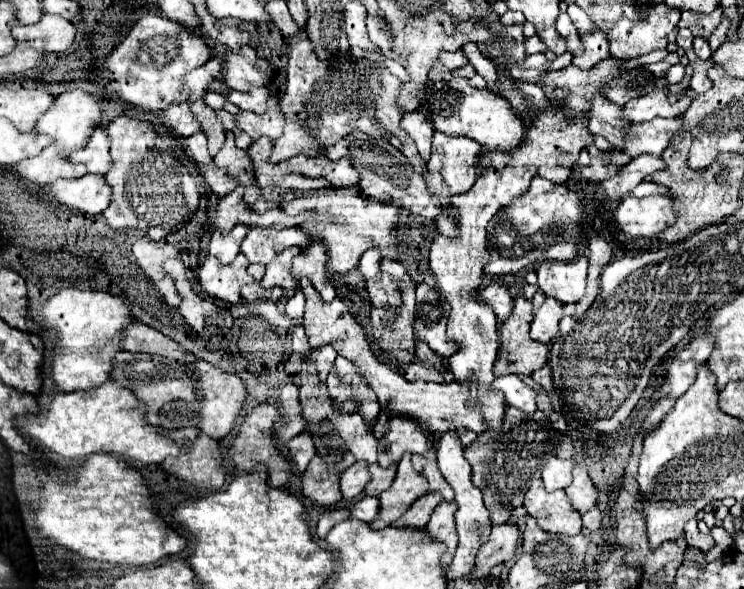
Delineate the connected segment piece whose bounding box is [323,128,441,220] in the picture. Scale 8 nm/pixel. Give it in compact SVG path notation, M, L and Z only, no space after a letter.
M355 128L349 136L341 138L337 144L325 146L323 154L329 156L329 160L339 160L341 156L347 156L351 160L351 164L361 174L359 188L361 188L361 192L365 196L375 198L379 202L399 200L399 202L403 202L403 206L407 210L411 210L413 214L421 214L427 220L433 220L437 214L441 214L439 202L429 194L425 180L413 170L409 160L397 148L393 148L387 140L373 138L373 136L369 136L369 134L365 134L365 132Z

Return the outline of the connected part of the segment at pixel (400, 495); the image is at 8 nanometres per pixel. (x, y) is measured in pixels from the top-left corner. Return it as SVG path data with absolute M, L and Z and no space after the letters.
M405 454L397 466L397 476L393 480L393 486L379 496L381 504L379 516L377 520L369 522L369 526L375 530L391 526L393 520L397 520L421 494L425 494L425 490L427 490L427 480L413 470L411 454Z

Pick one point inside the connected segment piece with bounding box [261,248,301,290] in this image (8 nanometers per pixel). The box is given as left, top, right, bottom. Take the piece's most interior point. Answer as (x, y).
(277, 274)

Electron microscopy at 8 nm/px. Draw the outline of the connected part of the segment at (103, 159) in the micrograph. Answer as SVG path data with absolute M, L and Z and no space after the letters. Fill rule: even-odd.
M97 127L87 143L87 148L73 152L69 156L69 160L75 164L83 162L87 166L89 174L105 175L112 167L109 149L110 141L107 134L100 127ZM91 164L97 164L97 168L93 168Z

